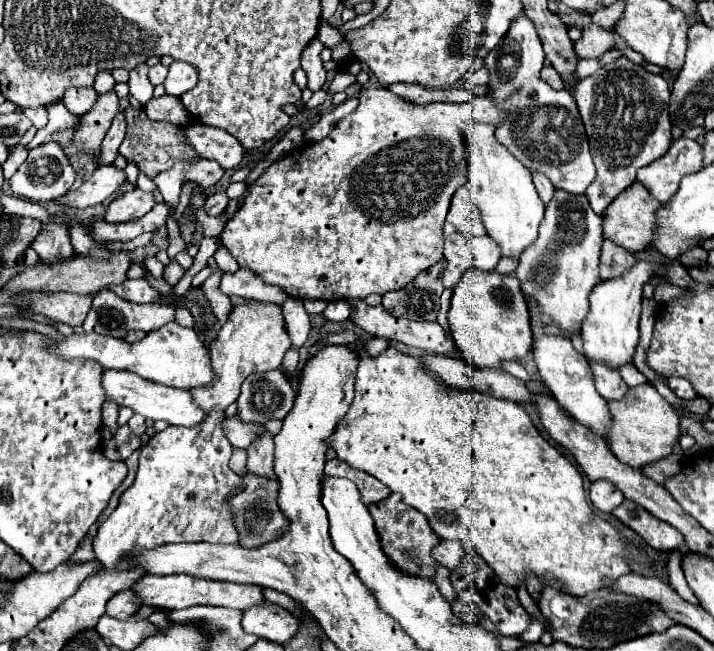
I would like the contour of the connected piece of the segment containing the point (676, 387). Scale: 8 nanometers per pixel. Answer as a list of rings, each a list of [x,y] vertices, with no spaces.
[[[671,376],[671,378],[667,378],[667,384],[669,384],[669,388],[671,388],[679,398],[683,398],[683,400],[691,400],[691,398],[697,396],[697,392],[693,390],[693,386],[691,386],[689,380],[685,380],[685,378]]]

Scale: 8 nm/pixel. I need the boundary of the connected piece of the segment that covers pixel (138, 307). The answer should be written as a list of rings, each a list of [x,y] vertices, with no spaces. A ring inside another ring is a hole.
[[[105,288],[105,290],[101,290],[93,296],[91,310],[87,312],[87,318],[83,322],[83,330],[85,332],[95,330],[99,334],[109,334],[109,336],[121,338],[123,332],[129,332],[129,330],[145,330],[145,332],[157,330],[163,324],[171,322],[173,318],[175,318],[175,306],[173,304],[169,304],[169,306],[159,306],[157,302],[153,302],[153,304],[135,304],[135,302],[119,298],[109,288]]]

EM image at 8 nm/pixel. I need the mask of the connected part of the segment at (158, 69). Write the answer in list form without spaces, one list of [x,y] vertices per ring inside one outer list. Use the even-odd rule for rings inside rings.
[[[157,64],[157,66],[149,68],[149,80],[151,80],[153,86],[163,84],[165,82],[165,76],[167,76],[167,68],[163,64]]]

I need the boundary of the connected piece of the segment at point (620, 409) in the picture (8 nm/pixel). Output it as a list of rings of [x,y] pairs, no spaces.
[[[641,384],[635,388],[629,388],[623,400],[609,402],[609,410],[613,414],[613,428],[609,432],[609,448],[611,452],[623,462],[637,470],[655,464],[669,454],[673,454],[675,442],[681,438],[679,420],[681,416],[675,412],[675,408],[659,396],[659,392],[653,388],[653,384]]]

